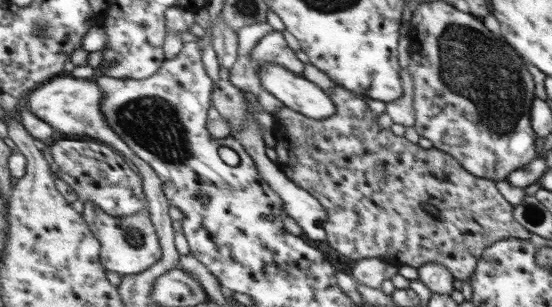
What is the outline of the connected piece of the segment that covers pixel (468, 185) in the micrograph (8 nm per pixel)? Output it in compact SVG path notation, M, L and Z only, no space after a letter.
M335 86L326 93L338 108L336 115L329 119L315 120L288 108L274 115L274 150L282 171L327 208L330 216L326 224L327 241L340 255L356 262L383 259L416 269L430 262L442 262L456 279L466 281L478 268L487 247L502 239L530 237L531 232L513 220L511 202L501 196L496 181L473 174L445 151L434 147L425 150L394 134L393 130L383 129L367 102L351 94L349 89Z

